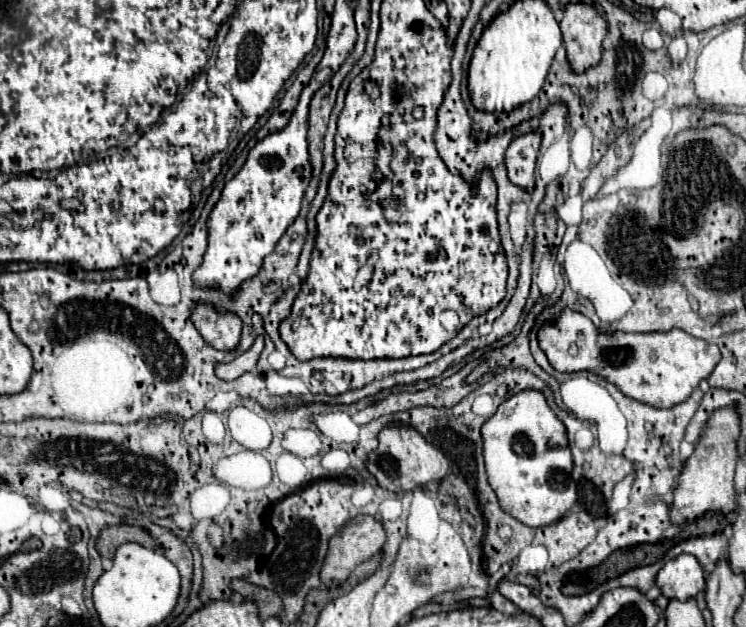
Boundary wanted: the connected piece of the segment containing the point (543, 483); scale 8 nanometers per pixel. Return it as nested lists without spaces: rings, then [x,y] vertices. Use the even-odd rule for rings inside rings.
[[[520,391],[504,399],[498,411],[482,425],[488,483],[500,507],[530,527],[550,525],[576,503],[572,453],[566,427],[546,403],[542,391]]]

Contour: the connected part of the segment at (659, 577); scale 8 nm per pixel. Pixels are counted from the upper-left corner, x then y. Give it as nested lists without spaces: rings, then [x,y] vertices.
[[[684,553],[676,559],[670,559],[656,573],[656,585],[666,599],[688,601],[706,587],[706,579],[698,559],[694,555]]]

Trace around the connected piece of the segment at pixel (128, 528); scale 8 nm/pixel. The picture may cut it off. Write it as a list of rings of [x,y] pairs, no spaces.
[[[114,525],[114,527],[106,527],[102,529],[100,533],[100,539],[98,539],[98,551],[102,557],[108,557],[112,559],[116,549],[122,545],[122,543],[140,543],[148,549],[158,549],[158,543],[140,527],[134,527],[134,525]]]

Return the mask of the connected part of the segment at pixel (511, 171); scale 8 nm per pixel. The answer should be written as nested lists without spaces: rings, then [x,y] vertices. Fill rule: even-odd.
[[[528,133],[512,141],[506,151],[506,169],[508,179],[524,191],[534,189],[534,163],[540,147],[540,137],[536,133]]]

